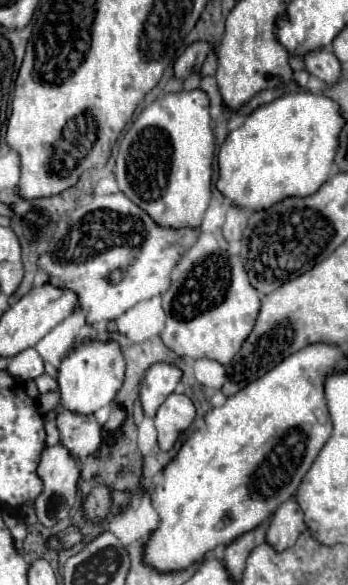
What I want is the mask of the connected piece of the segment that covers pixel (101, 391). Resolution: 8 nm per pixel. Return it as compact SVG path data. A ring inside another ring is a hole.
M87 342L87 344L77 346L67 358L63 358L63 362L59 366L57 384L59 384L63 408L73 410L75 414L95 414L99 408L109 406L115 400L115 396L123 384L123 372L125 372L125 360L121 356L121 348L117 342Z

